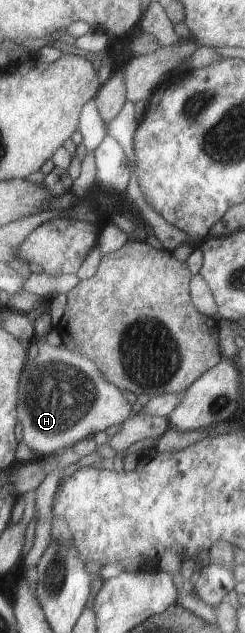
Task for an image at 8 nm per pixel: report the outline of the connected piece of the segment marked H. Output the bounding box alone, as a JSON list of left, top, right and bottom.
[18,336,132,458]

